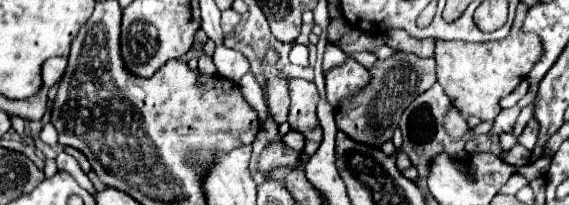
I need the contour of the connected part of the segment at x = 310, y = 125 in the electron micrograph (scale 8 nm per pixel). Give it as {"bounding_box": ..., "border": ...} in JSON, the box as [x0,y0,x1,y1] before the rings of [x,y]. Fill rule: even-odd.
{"bounding_box":[288,79,322,155],"border":[[[288,79],[290,85],[290,115],[288,123],[292,129],[300,131],[306,137],[304,153],[314,155],[322,141],[322,129],[316,117],[318,91],[312,81],[306,79]]]}

